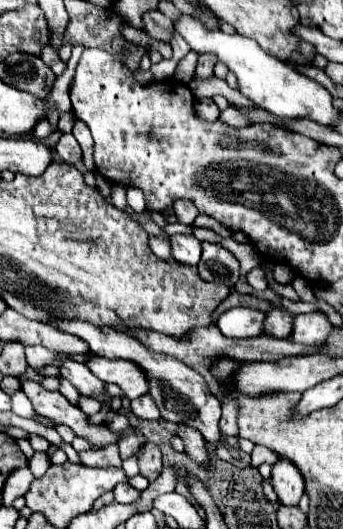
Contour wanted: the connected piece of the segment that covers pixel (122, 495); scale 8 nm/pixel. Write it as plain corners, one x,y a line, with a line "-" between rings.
116,485
118,489
114,489
114,497
118,503
138,503
140,499
140,491
136,491
132,485

